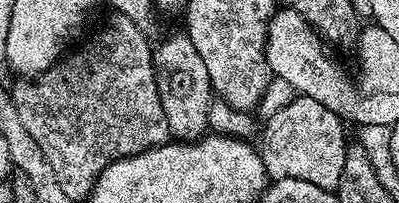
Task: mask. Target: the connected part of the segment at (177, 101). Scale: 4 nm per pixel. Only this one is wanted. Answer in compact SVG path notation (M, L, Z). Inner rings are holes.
M179 33L166 38L159 46L157 44L153 52L160 105L164 105L164 117L168 117L171 136L178 141L193 141L207 134L209 109L216 100L216 92L195 45L189 36Z

